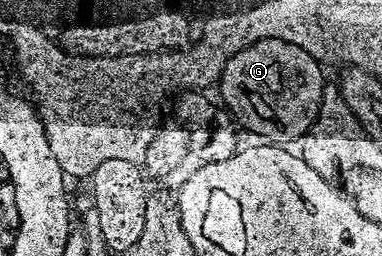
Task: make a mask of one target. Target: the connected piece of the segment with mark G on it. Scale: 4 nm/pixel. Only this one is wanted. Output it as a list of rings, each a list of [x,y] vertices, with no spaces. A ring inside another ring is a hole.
[[[263,38],[261,42],[249,43],[235,54],[229,55],[221,67],[221,101],[239,119],[242,117],[246,121],[248,129],[263,134],[266,137],[263,139],[282,140],[282,137],[290,138],[293,134],[301,136],[314,125],[318,103],[321,102],[324,93],[322,70],[318,66],[321,66],[319,59],[313,58],[311,54],[304,52],[299,46],[292,45],[291,42],[281,42],[278,38]]]

